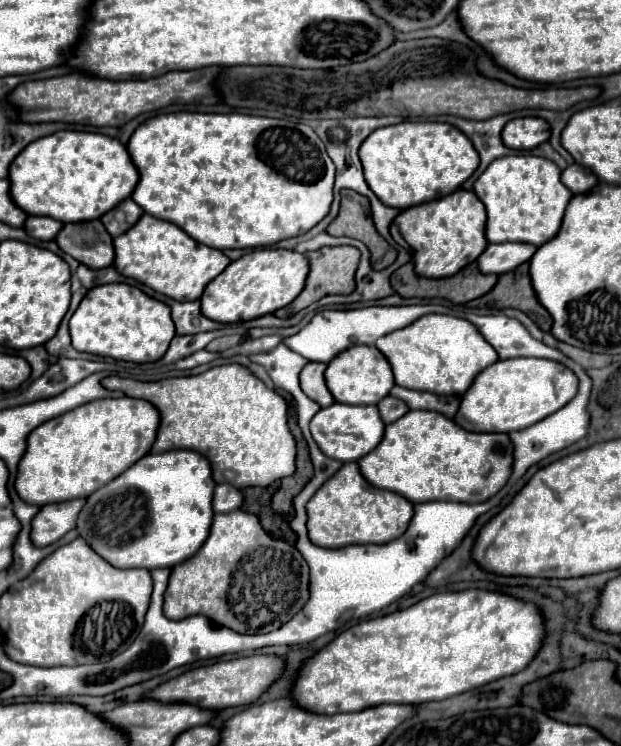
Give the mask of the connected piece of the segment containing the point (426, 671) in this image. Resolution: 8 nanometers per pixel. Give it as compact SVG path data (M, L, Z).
M480 589L436 593L408 609L358 623L340 633L302 663L290 697L298 697L306 709L314 709L316 713L348 713L386 703L418 705L426 701L442 701L522 671L538 653L542 637L544 619L532 603Z

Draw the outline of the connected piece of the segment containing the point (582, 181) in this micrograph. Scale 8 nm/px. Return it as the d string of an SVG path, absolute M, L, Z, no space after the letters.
M574 163L562 171L562 183L576 195L576 193L588 193L590 189L594 189L598 183L598 177L590 169Z

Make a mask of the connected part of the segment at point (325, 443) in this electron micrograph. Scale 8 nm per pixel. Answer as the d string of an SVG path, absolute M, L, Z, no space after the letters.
M332 403L330 407L320 409L310 421L310 433L326 457L346 461L358 461L370 453L384 435L384 423L374 405L342 405Z

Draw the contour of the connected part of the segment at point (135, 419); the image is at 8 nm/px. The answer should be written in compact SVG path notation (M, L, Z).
M130 397L90 401L70 413L50 419L40 427L36 427L26 441L26 453L18 463L18 473L14 483L16 493L22 501L38 507L48 503L70 501L70 497L88 497L90 493L94 493L96 489L100 489L102 485L110 483L114 477L124 473L130 465L134 465L150 451L156 439L158 425L160 425L158 411L144 399L130 399Z

